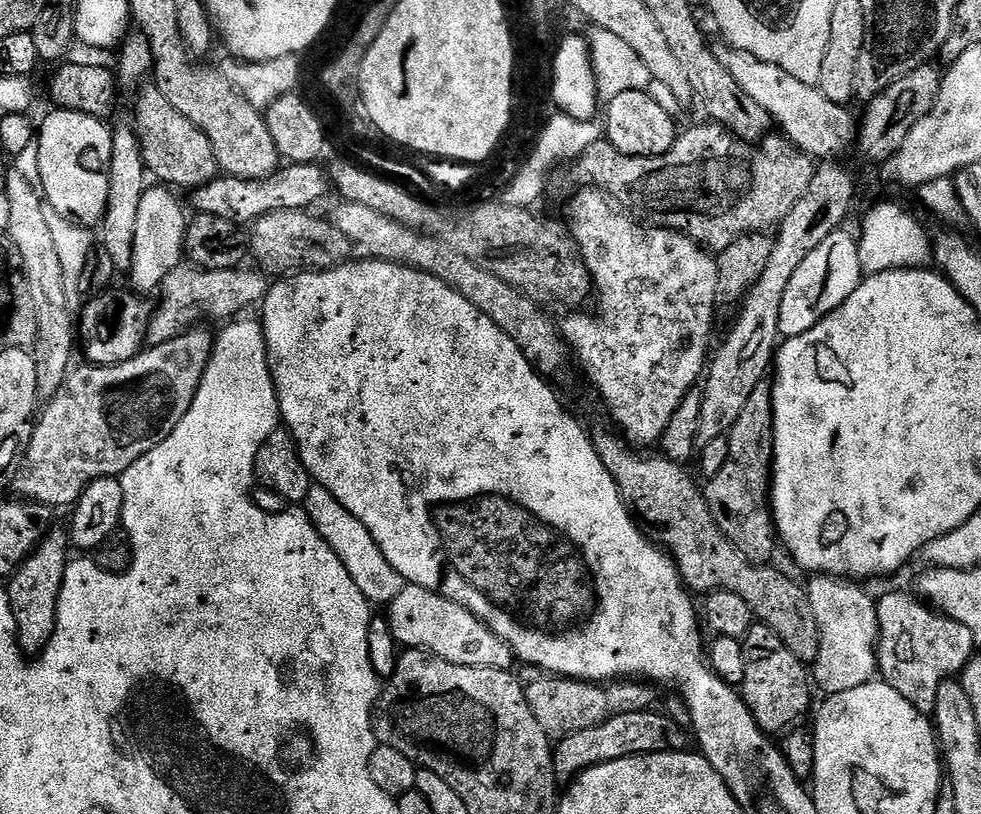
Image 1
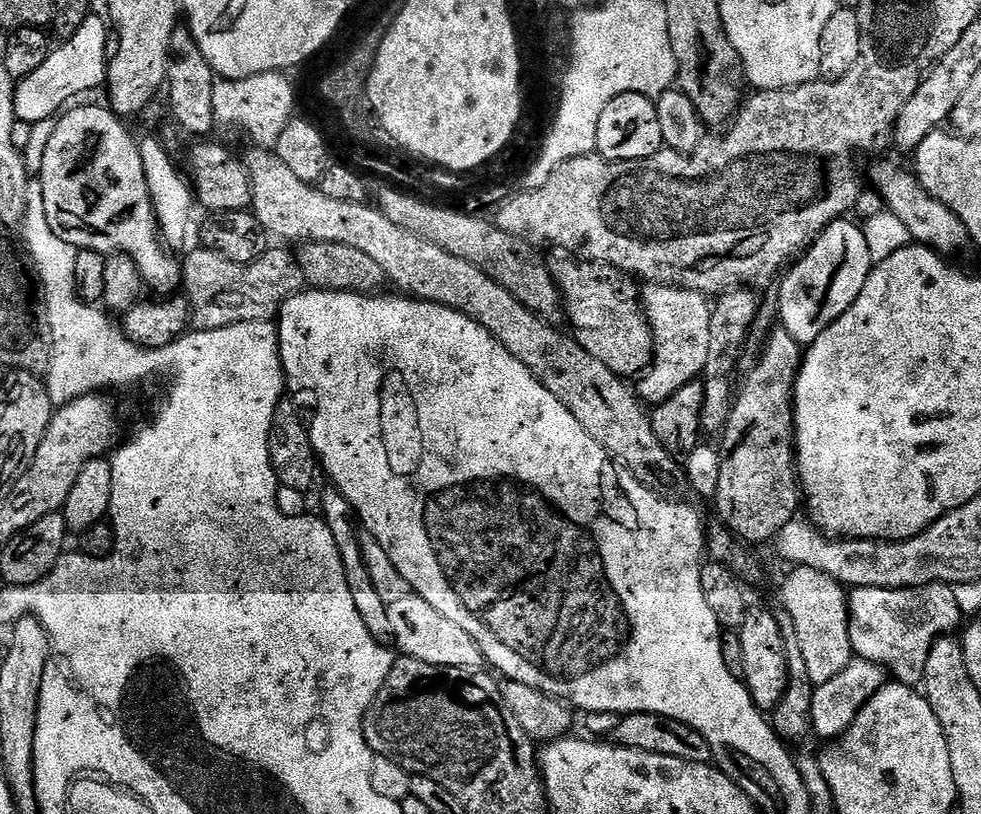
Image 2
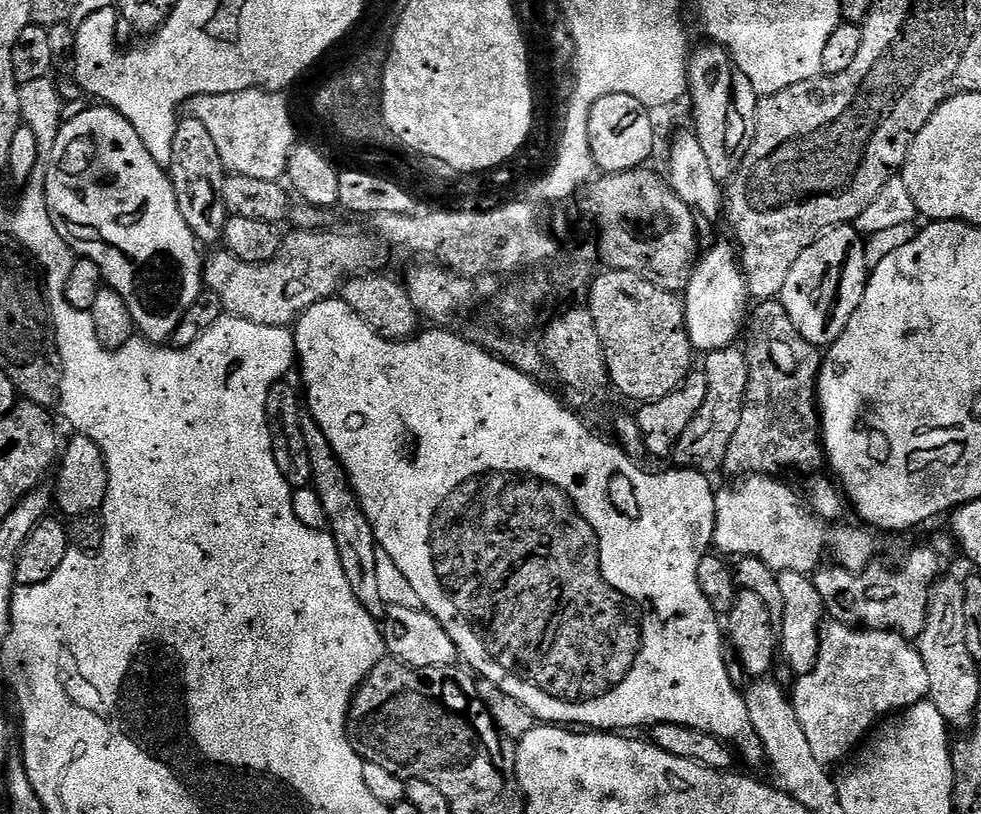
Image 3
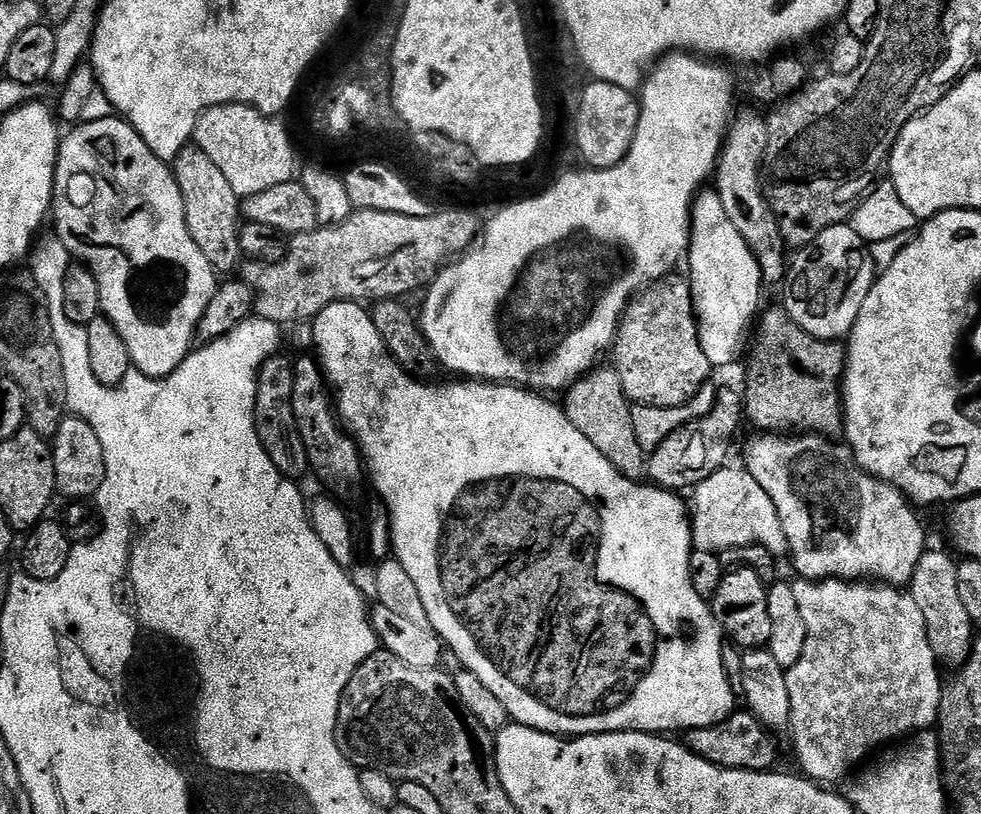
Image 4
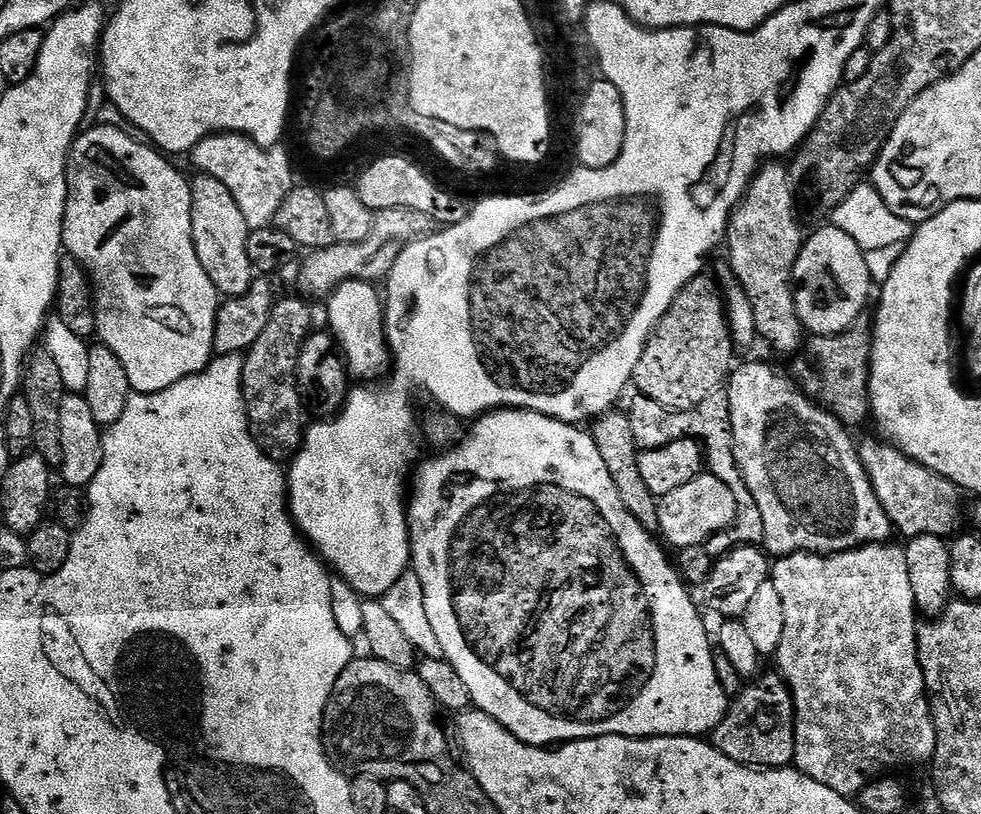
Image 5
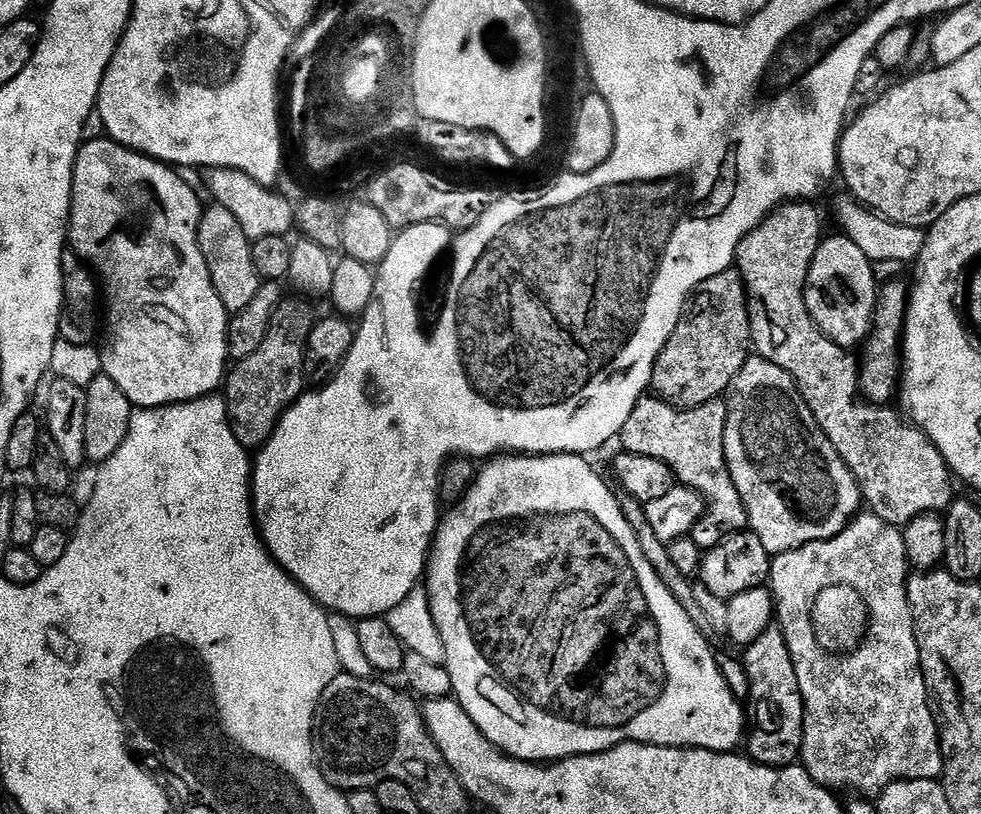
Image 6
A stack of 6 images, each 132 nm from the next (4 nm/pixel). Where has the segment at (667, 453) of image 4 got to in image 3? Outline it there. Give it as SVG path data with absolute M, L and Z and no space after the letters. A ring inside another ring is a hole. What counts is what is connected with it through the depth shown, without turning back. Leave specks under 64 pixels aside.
M731 346L716 349L703 357L702 370L706 374L706 402L702 402L702 410L694 414L690 426L682 430L682 438L678 438L674 460L681 468L689 468L695 472L713 474L720 472L726 462L726 450L730 450L730 442L738 431L738 422L742 419L742 406L746 398L746 386L750 382L750 366L748 354L743 347Z

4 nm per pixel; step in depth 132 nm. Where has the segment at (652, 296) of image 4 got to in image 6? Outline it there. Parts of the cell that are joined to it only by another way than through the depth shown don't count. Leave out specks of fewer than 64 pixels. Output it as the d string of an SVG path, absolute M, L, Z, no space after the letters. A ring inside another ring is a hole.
M733 266L722 274L714 274L714 278L706 278L706 282L696 287L674 334L670 334L666 346L660 351L656 365L652 368L651 391L676 408L697 408L711 400L721 399L727 393L730 382L734 382L738 370L742 370L753 348L748 291L740 269Z

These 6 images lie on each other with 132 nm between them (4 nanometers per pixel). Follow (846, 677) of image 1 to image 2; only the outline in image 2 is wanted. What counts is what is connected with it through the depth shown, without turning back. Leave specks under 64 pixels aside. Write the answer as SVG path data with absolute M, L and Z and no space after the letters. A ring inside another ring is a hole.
M796 566L791 571L780 588L780 596L784 599L781 600L782 606L794 618L795 633L798 634L810 682L815 685L830 682L830 678L854 658L848 625L848 592L845 585L822 570Z

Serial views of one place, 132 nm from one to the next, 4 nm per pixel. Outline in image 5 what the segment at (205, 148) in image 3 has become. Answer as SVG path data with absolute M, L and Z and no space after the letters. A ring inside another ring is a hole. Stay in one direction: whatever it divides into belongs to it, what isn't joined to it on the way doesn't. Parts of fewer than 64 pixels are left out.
M196 174L191 177L192 185L192 237L198 262L206 270L206 278L214 282L221 297L231 298L250 290L254 269L250 254L246 254L246 242L250 231L242 210L230 192L218 180L208 175Z

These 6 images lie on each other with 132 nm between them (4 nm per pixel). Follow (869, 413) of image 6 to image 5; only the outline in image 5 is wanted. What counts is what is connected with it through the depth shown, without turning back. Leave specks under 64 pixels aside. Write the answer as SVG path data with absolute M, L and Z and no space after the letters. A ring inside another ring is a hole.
M765 163L752 177L752 185L728 221L726 245L732 270L753 304L759 335L763 339L765 336L780 352L796 352L806 344L804 324L796 313L796 296L792 293L792 271L804 248L804 228L796 213L796 179L780 164L783 163ZM875 438L876 440L868 440L865 444L859 445L858 451L860 461L866 470L872 485L875 488L875 493L878 494L879 501L886 510L886 514L890 518L893 527L897 533L900 532L904 538L914 536L943 536L952 538L957 535L956 527L960 524L960 496L962 497L961 489L956 487L954 482L944 480L943 477L936 472L930 471L928 468L923 468L917 460L911 458L904 452L899 452L898 449L889 444L883 438Z

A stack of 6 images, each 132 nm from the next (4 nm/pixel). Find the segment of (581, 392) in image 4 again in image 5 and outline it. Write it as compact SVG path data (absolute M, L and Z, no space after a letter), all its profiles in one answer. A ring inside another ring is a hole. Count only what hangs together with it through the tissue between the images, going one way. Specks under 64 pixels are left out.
M613 410L597 416L591 421L590 435L598 446L598 454L602 454L602 462L606 462L606 470L610 470L610 478L614 478L614 486L618 490L618 498L622 498L622 506L647 532L656 534L659 526L658 497L646 486L642 473L638 470L638 458L642 451L636 444L634 430L630 427L627 411Z

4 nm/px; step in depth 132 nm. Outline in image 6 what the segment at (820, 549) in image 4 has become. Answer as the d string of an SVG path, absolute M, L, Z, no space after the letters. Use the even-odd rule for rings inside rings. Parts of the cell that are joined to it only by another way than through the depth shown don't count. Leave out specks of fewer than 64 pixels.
M749 355L748 360L738 370L734 382L730 382L726 393L728 417L724 449L726 466L742 502L746 506L748 528L766 546L769 557L775 558L795 548L806 546L810 542L822 542L842 534L851 520L862 512L860 484L850 474L846 462L834 450L834 442L818 426L810 406L800 393L800 387L782 370L774 366L764 356Z

